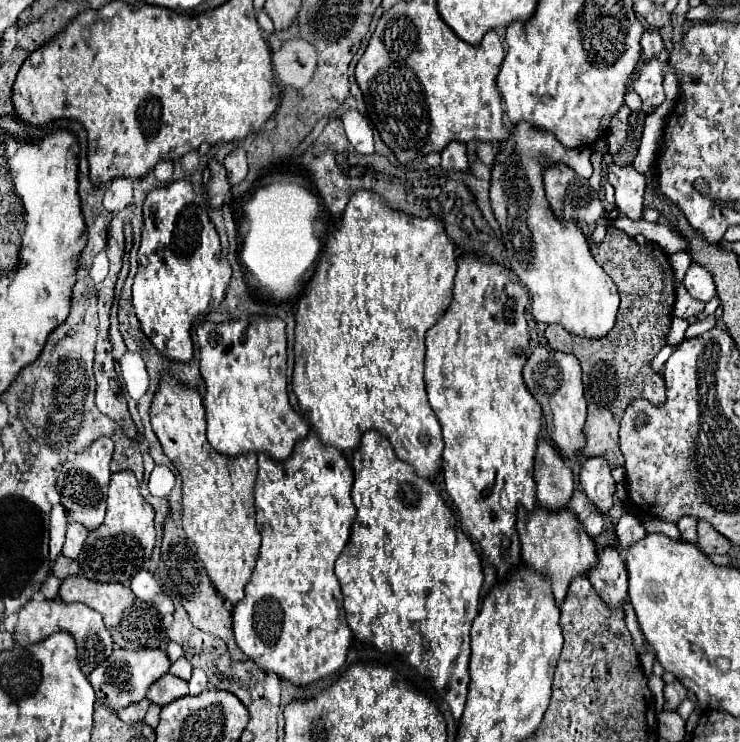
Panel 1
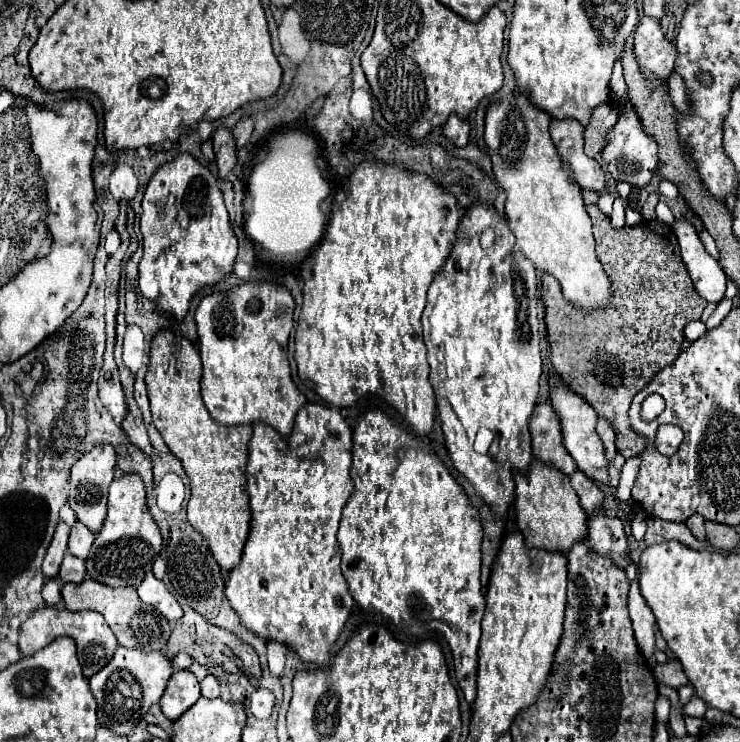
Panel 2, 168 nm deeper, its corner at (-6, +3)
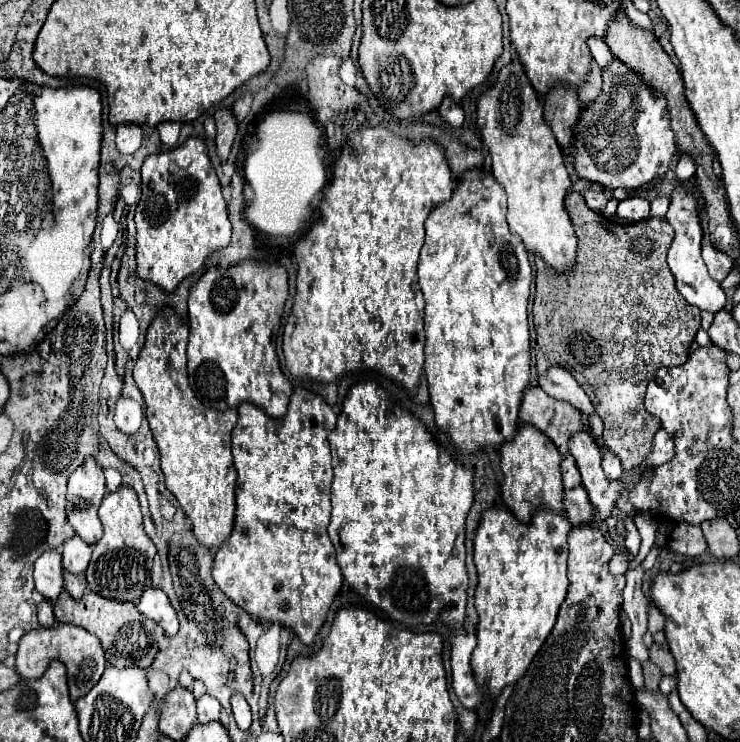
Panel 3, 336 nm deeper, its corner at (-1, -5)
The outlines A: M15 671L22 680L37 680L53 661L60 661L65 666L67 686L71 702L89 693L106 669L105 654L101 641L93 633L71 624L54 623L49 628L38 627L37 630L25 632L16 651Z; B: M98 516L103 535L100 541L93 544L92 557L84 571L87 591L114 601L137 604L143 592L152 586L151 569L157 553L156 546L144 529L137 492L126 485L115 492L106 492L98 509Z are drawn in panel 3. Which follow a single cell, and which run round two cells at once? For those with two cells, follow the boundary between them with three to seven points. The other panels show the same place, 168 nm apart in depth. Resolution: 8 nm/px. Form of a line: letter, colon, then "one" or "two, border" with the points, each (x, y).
A: one
B: one

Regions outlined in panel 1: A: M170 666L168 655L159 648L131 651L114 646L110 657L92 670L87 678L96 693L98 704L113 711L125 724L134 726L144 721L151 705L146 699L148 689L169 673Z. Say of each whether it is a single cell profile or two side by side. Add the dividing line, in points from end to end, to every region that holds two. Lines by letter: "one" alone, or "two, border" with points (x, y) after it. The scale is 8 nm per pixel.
A: two, border (145, 698), (134, 704), (124, 706), (116, 713)

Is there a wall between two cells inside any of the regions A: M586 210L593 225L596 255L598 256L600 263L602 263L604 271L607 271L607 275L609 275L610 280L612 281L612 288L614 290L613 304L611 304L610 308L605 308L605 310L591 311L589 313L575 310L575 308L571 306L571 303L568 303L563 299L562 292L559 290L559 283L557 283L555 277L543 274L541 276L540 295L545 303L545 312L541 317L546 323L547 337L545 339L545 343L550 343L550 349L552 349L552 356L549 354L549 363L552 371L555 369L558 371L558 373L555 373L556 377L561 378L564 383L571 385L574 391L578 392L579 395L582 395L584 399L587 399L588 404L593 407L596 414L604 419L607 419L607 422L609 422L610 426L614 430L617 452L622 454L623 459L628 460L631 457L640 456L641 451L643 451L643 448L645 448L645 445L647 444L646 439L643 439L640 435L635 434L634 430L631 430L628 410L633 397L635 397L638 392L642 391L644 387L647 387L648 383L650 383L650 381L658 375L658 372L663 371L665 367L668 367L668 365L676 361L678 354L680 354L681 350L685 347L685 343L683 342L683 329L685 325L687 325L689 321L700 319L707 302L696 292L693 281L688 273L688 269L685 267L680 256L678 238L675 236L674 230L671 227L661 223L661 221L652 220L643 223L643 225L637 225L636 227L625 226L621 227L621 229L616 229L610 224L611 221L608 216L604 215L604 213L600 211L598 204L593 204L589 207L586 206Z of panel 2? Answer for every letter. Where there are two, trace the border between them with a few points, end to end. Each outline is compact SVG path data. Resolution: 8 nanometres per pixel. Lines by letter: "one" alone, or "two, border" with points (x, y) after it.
A: one

